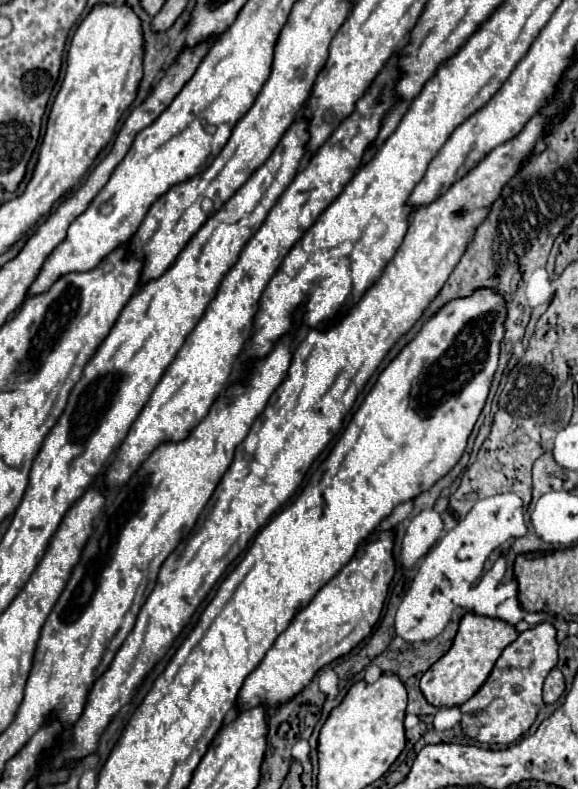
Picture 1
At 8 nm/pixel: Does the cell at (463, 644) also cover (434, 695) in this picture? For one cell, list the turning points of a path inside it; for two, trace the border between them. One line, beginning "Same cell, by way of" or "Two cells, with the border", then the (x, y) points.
Same cell, by way of (441, 669)

